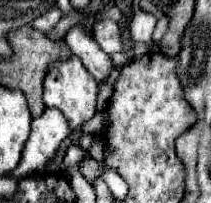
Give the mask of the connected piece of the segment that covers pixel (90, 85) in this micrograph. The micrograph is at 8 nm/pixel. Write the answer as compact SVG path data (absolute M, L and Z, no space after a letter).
M69 58L65 62L57 62L51 66L51 72L47 74L45 80L45 94L43 94L43 102L47 108L57 108L63 112L63 116L69 120L71 130L79 130L83 126L83 122L91 120L97 114L97 96L99 96L99 84L95 82L95 78L91 78L91 74L83 68L83 64L79 62L79 58Z

